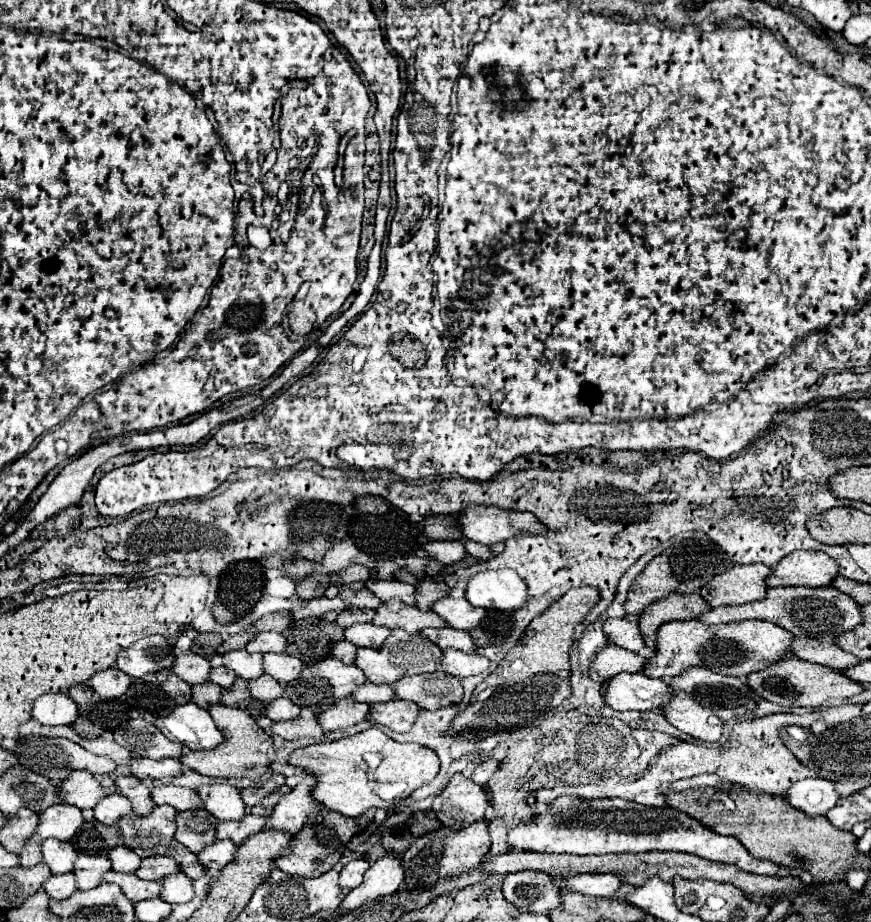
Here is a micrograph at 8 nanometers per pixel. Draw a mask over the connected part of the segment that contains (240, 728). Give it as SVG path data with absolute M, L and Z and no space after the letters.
M216 704L210 710L212 718L216 720L216 726L224 734L224 744L220 744L214 750L198 750L198 752L188 752L180 756L180 762L204 776L212 778L250 778L258 782L262 774L270 768L270 764L276 760L276 748L272 744L272 736L266 734L256 720L248 714L244 708L228 708L222 704Z

